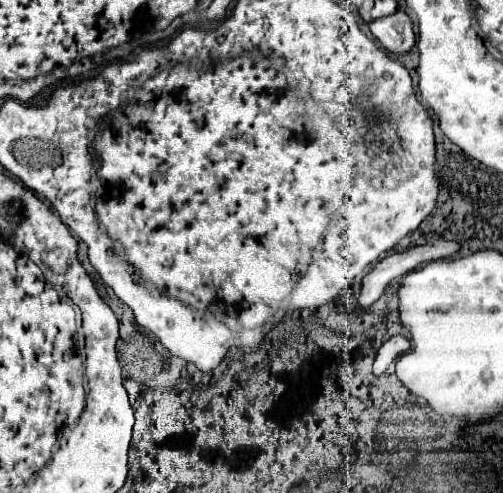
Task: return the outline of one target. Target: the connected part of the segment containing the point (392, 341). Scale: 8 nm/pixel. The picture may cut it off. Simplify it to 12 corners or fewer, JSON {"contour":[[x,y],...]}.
{"contour":[[390,337],[378,349],[374,375],[382,375],[410,347],[408,339]]}

